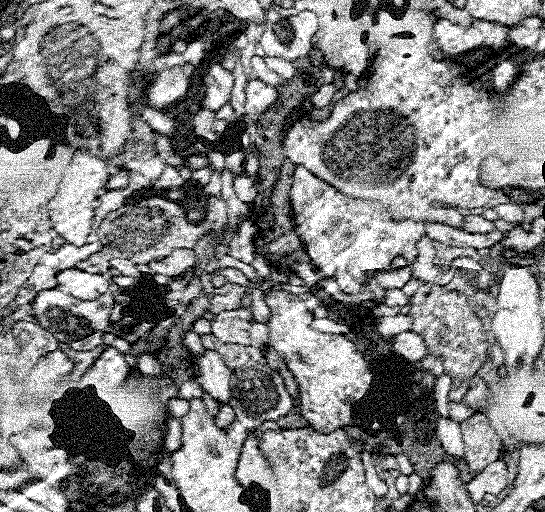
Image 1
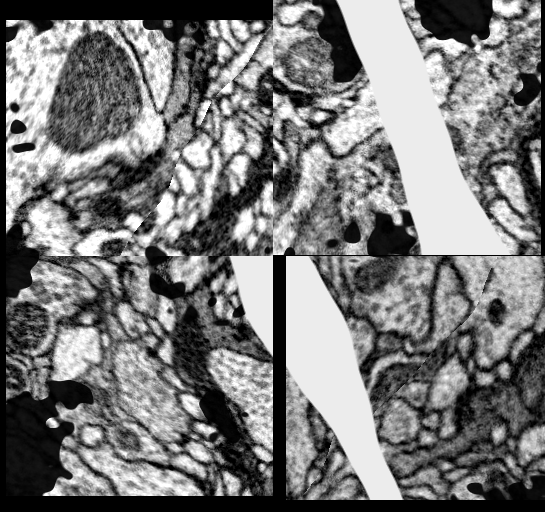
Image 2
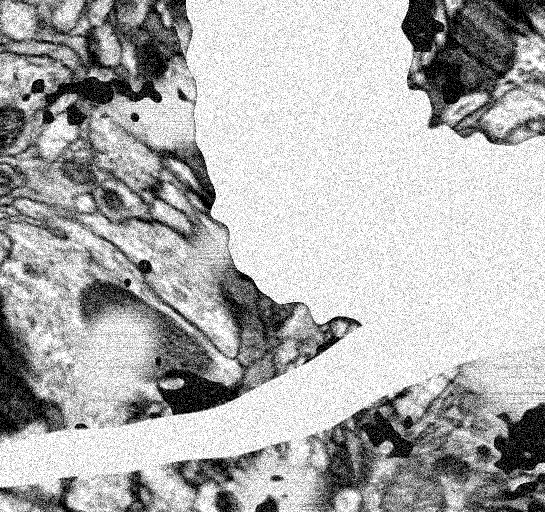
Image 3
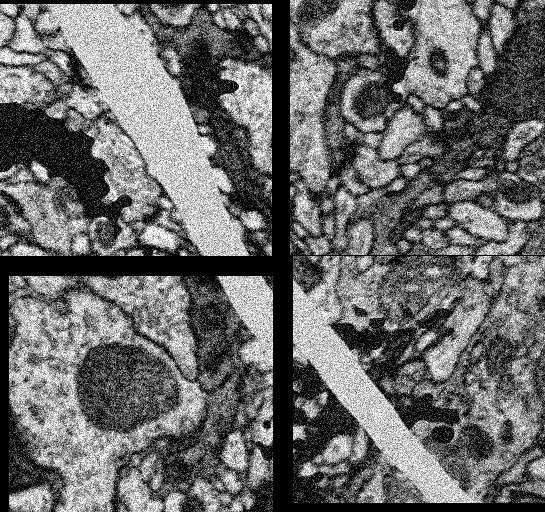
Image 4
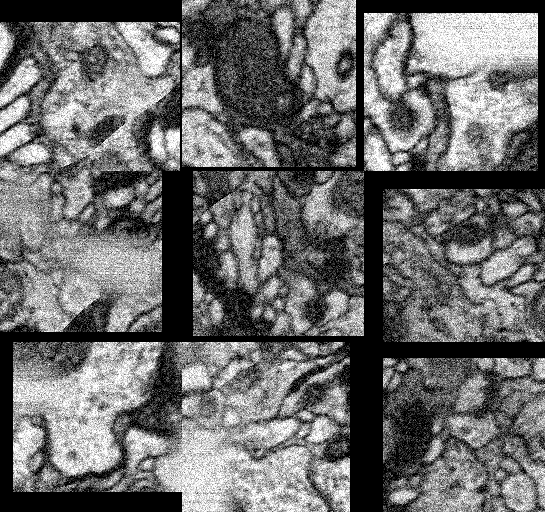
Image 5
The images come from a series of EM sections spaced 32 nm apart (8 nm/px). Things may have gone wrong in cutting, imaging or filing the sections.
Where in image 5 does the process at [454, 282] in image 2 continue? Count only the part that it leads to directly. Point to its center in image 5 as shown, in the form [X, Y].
[389, 67]

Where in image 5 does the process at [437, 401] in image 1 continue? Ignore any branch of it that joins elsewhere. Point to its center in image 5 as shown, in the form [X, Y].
[434, 447]

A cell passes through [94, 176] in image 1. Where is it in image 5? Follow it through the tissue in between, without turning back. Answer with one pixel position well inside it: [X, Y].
[152, 59]

